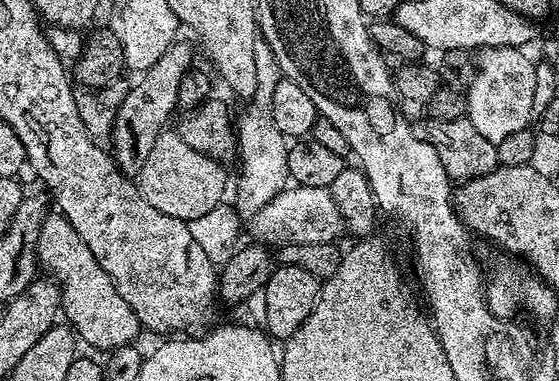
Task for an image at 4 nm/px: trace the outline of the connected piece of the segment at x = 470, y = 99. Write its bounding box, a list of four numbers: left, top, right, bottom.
[465,46,536,143]

